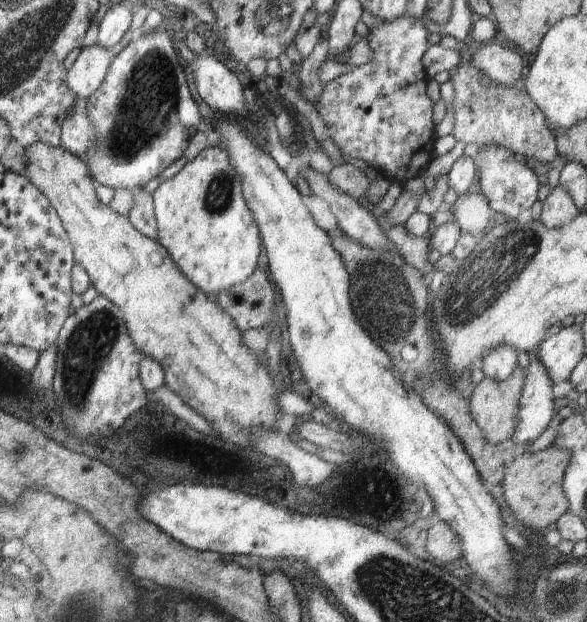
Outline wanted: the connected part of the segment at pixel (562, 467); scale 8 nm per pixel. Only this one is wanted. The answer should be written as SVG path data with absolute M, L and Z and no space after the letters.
M554 445L545 451L516 455L503 478L504 506L513 512L513 519L520 519L531 529L543 533L549 525L569 511L569 502L562 490L563 476L569 465L570 451L557 449Z

